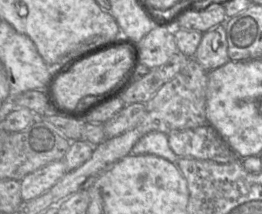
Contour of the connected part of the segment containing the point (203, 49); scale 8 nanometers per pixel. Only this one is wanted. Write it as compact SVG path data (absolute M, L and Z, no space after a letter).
M220 24L203 33L193 58L206 71L214 70L230 60L224 24Z

